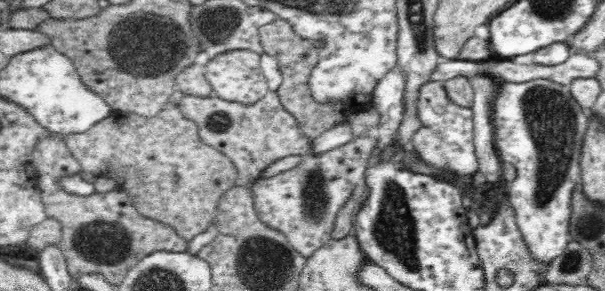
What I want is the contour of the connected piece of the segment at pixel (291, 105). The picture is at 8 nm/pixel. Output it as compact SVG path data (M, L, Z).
M279 19L272 23L259 27L259 39L265 54L277 58L279 68L282 72L282 84L276 90L278 99L285 110L296 118L300 129L310 138L317 138L325 130L329 130L337 122L347 120L347 112L342 111L342 102L335 102L333 108L323 108L312 98L309 92L308 80L313 67L317 64L317 48L310 40L301 38L286 20Z

